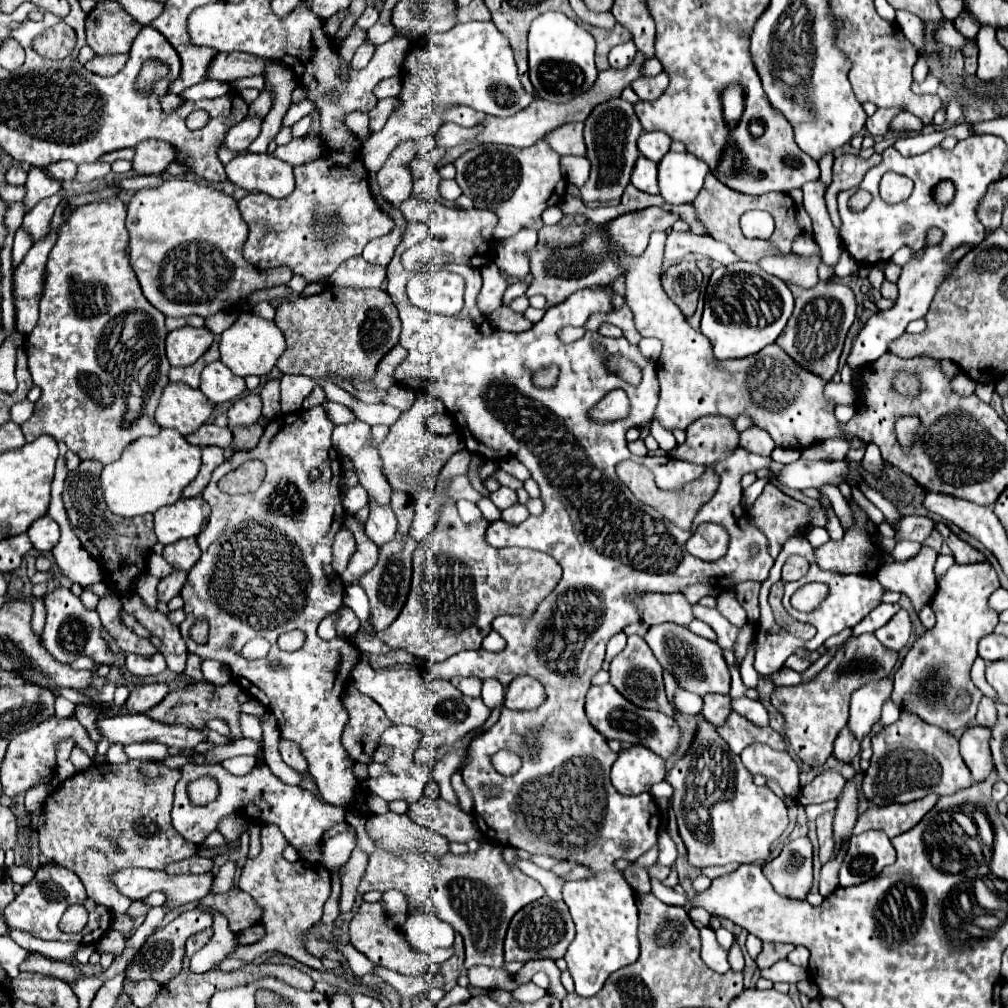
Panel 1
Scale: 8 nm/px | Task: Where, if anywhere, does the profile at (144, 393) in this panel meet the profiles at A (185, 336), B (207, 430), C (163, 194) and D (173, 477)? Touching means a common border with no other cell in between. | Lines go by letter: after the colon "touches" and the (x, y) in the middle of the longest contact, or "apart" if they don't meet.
A: touches (165, 349)
B: apart
C: touches (134, 270)
D: touches (130, 444)

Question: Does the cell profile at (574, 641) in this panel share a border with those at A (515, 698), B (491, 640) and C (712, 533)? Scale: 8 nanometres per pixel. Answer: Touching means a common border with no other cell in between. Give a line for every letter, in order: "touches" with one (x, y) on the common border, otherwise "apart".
A: touches (538, 681)
B: touches (502, 637)
C: touches (695, 531)

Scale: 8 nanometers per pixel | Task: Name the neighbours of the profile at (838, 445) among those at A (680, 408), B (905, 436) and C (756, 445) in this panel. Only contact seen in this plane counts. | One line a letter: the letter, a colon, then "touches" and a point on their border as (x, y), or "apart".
A: touches (828, 439)
B: apart
C: apart

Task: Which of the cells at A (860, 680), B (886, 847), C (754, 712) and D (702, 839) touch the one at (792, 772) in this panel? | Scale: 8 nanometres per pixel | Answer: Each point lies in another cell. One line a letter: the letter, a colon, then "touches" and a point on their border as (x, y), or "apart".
A: touches (794, 757)
B: apart
C: apart
D: touches (745, 765)

